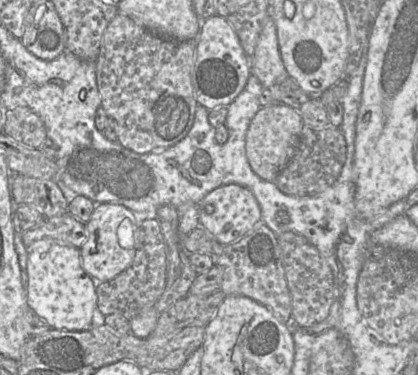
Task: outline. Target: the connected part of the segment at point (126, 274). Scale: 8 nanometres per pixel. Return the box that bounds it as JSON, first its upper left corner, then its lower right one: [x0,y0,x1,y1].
[96,217,167,320]

